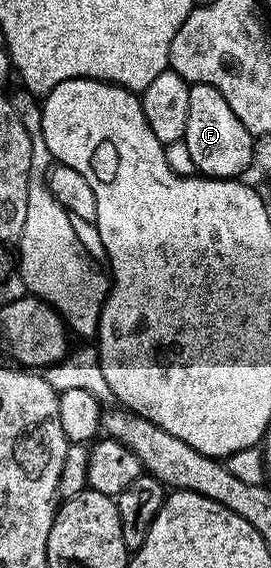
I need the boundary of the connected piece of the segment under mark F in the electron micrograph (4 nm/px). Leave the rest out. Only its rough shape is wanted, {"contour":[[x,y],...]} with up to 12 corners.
{"contour":[[210,85],[189,86],[187,151],[202,177],[237,179],[255,138]]}

